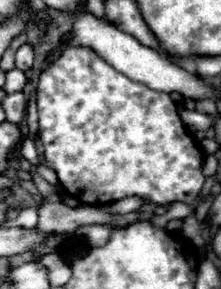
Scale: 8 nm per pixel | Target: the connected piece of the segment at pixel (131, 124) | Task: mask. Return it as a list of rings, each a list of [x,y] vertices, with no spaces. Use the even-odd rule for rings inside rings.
[[[68,47],[62,51],[60,59],[54,61],[48,69],[44,69],[40,73],[40,81],[38,81],[38,115],[40,115],[40,141],[44,145],[46,151],[46,163],[50,169],[56,171],[60,185],[66,189],[68,195],[78,197],[80,203],[86,205],[108,205],[112,201],[124,199],[124,197],[140,197],[146,203],[156,203],[156,205],[170,205],[176,201],[182,203],[192,203],[198,195],[198,191],[204,185],[204,175],[202,175],[202,161],[204,161],[204,153],[200,149],[200,145],[194,141],[194,137],[190,135],[190,131],[182,125],[180,115],[178,115],[178,107],[172,101],[172,97],[168,93],[158,93],[152,91],[148,87],[144,87],[142,83],[136,83],[132,79],[128,79],[126,75],[118,73],[112,65],[104,63],[104,59],[100,59],[94,51],[88,51],[88,47]]]

